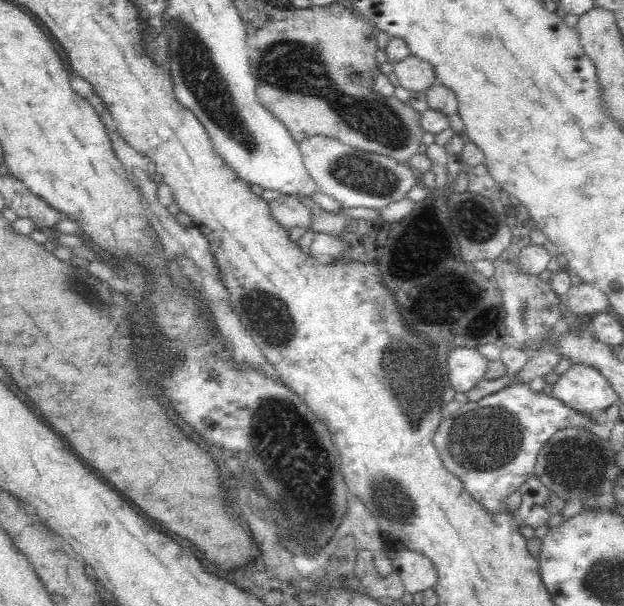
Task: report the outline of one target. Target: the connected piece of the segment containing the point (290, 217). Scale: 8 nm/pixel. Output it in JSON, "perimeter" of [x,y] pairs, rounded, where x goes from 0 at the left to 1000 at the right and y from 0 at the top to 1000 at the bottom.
{"perimeter":[[[449,318],[446,325],[431,332],[438,358],[460,378],[471,373],[492,375],[495,370],[495,348],[482,328],[470,322]]]}

